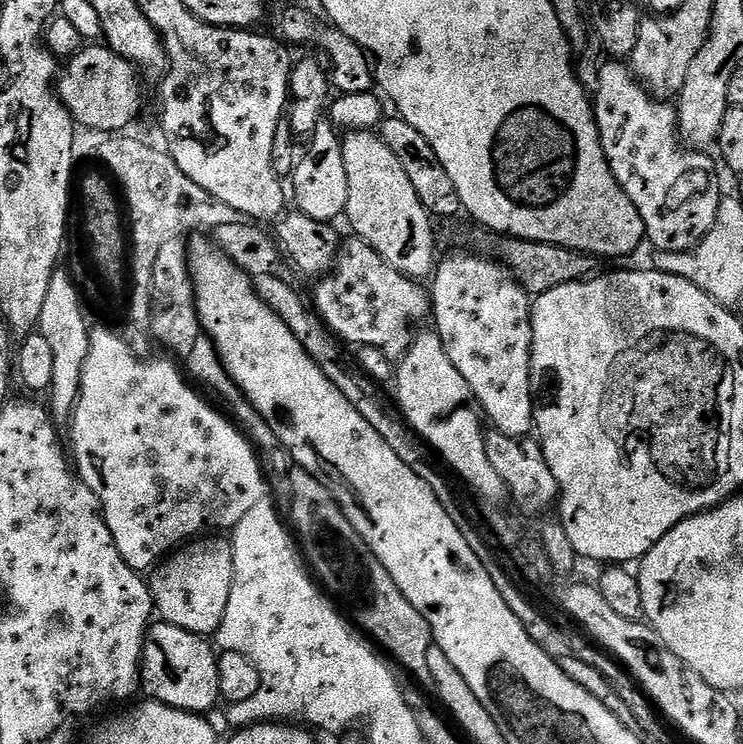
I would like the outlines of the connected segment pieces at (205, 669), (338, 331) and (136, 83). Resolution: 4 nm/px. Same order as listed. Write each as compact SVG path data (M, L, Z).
M153 623L144 638L144 652L140 656L142 692L155 703L183 712L206 714L221 699L217 659L213 645L205 637L173 624Z
M351 238L343 241L334 265L334 271L323 277L320 284L320 308L318 315L325 326L335 333L345 345L374 346L388 355L389 360L399 361L408 353L408 346L414 339L414 327L419 320L428 320L432 311L432 297L429 289L419 280L411 280L406 274L394 270L390 262L382 258L365 240Z
M85 46L76 56L67 61L68 69L65 72L63 69L58 80L58 95L77 125L93 128L96 131L121 133L131 129L131 124L140 116L140 107L144 104L144 96L140 93L141 77L135 64L122 59L117 52L113 52L107 46L96 47L100 46Z

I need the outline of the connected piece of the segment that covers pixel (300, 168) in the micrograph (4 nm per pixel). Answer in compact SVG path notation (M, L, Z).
M323 116L311 134L310 143L310 150L299 162L292 176L295 207L315 221L331 223L345 213L346 202L349 201L343 141L331 119Z

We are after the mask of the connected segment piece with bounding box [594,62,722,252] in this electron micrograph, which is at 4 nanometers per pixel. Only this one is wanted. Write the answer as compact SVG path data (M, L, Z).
M608 63L600 69L601 77L598 92L594 97L594 111L602 150L606 154L610 170L630 198L630 202L634 202L638 214L642 214L647 243L652 243L656 252L690 250L716 225L716 215L722 199L720 180L716 177L717 161L712 161L707 156L707 151L689 150L685 147L680 138L675 107L649 95L632 75L631 67L627 63Z

